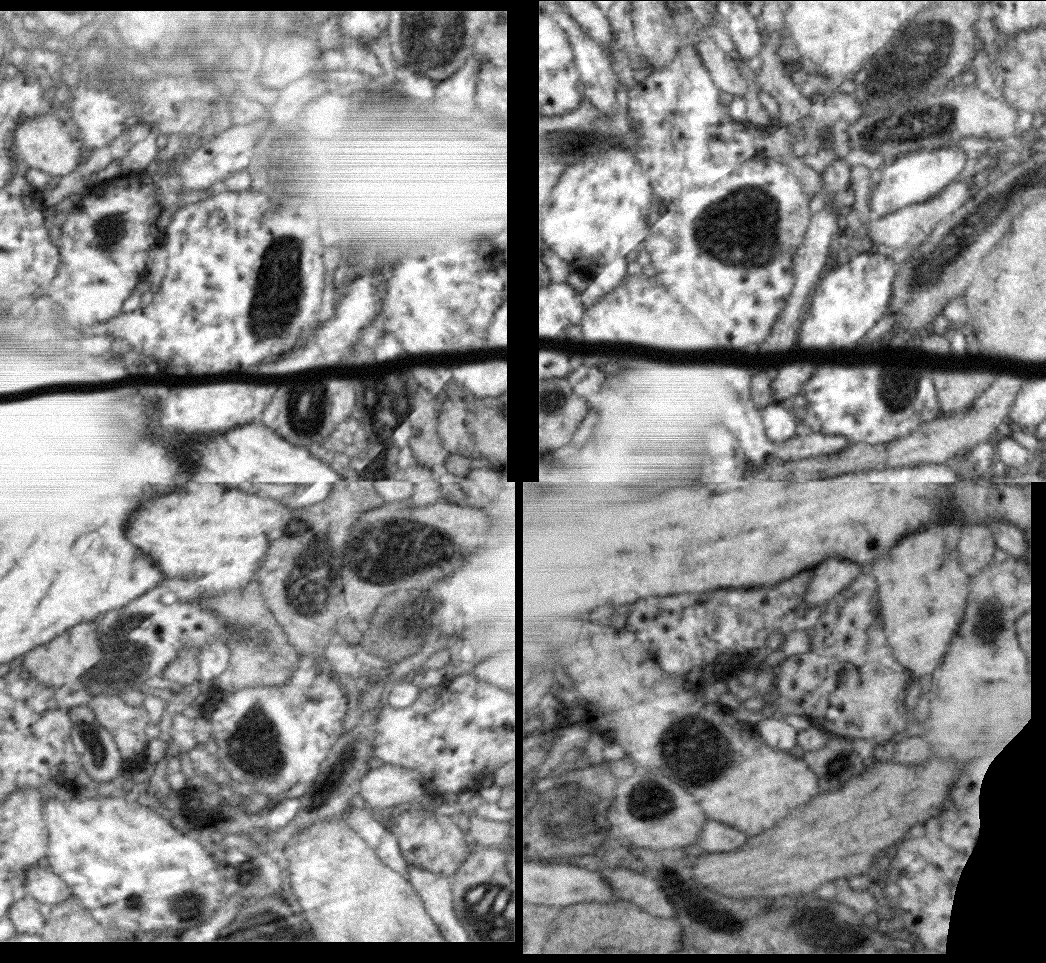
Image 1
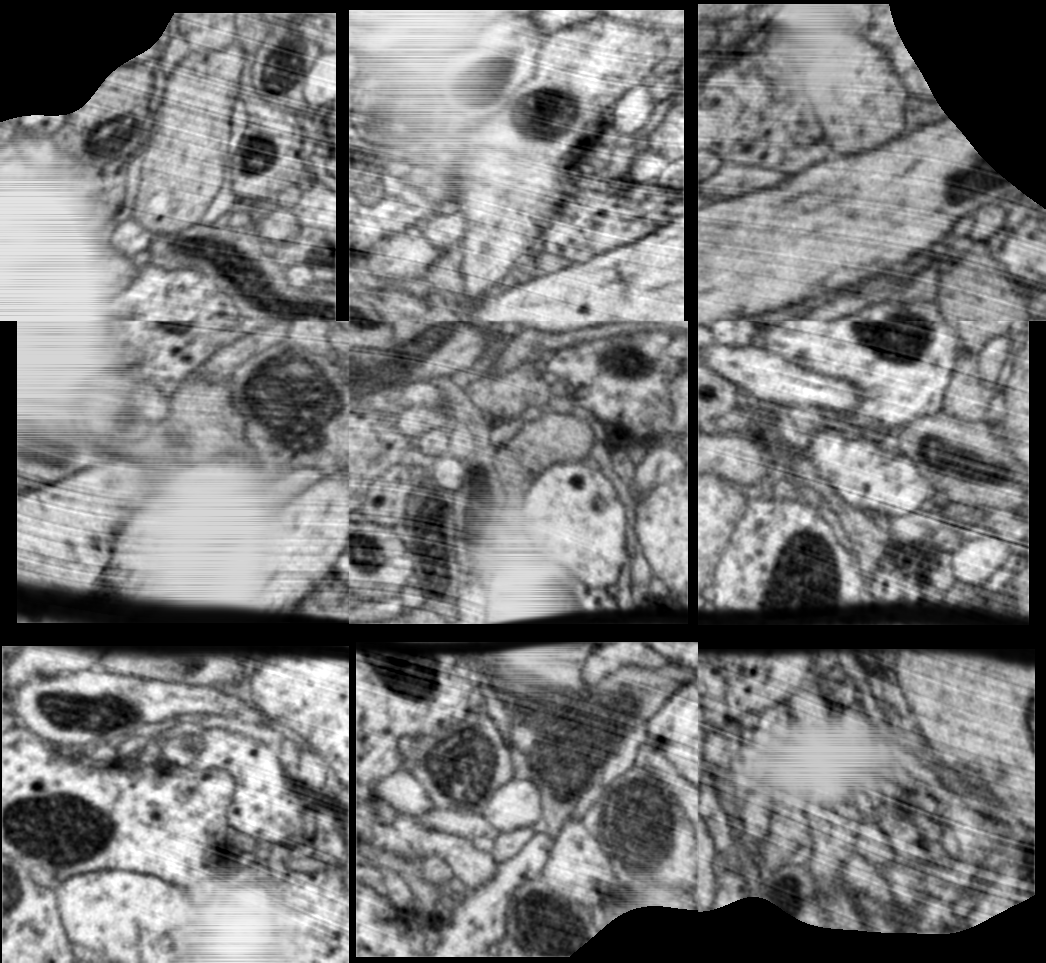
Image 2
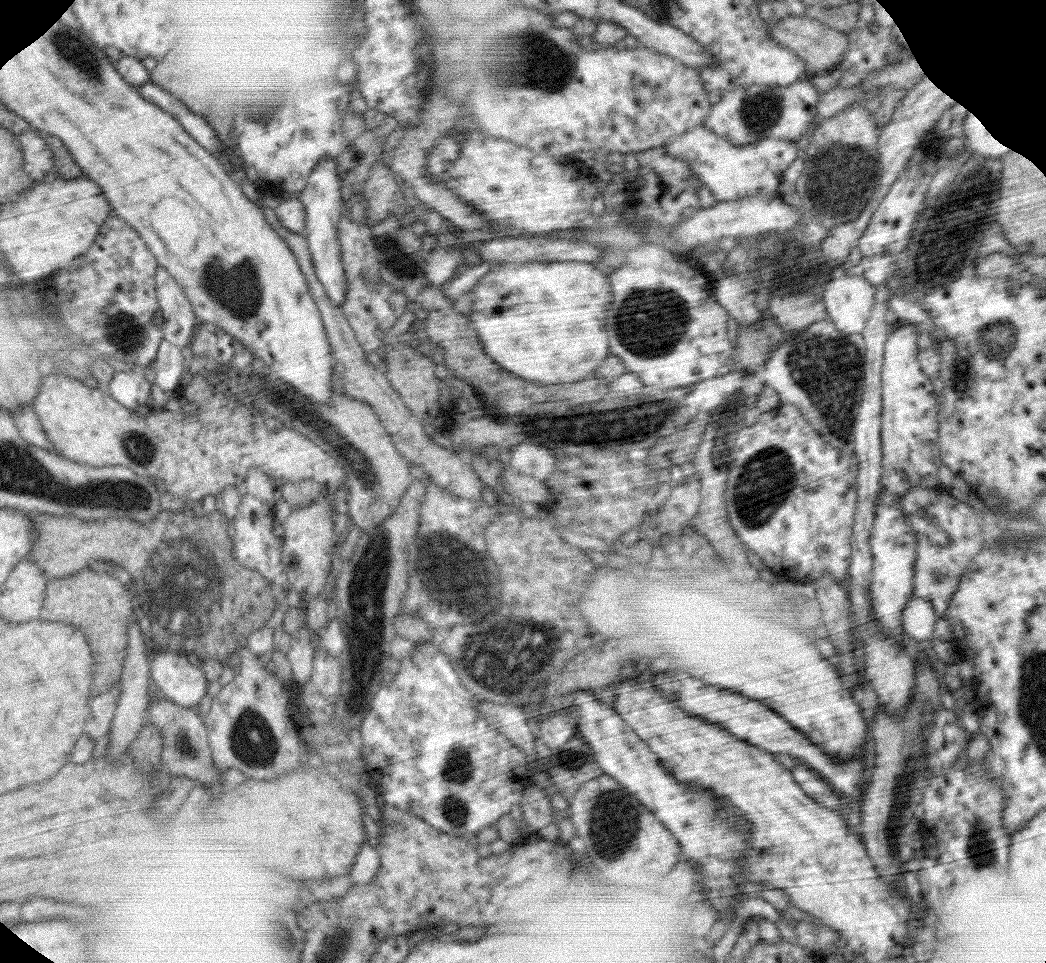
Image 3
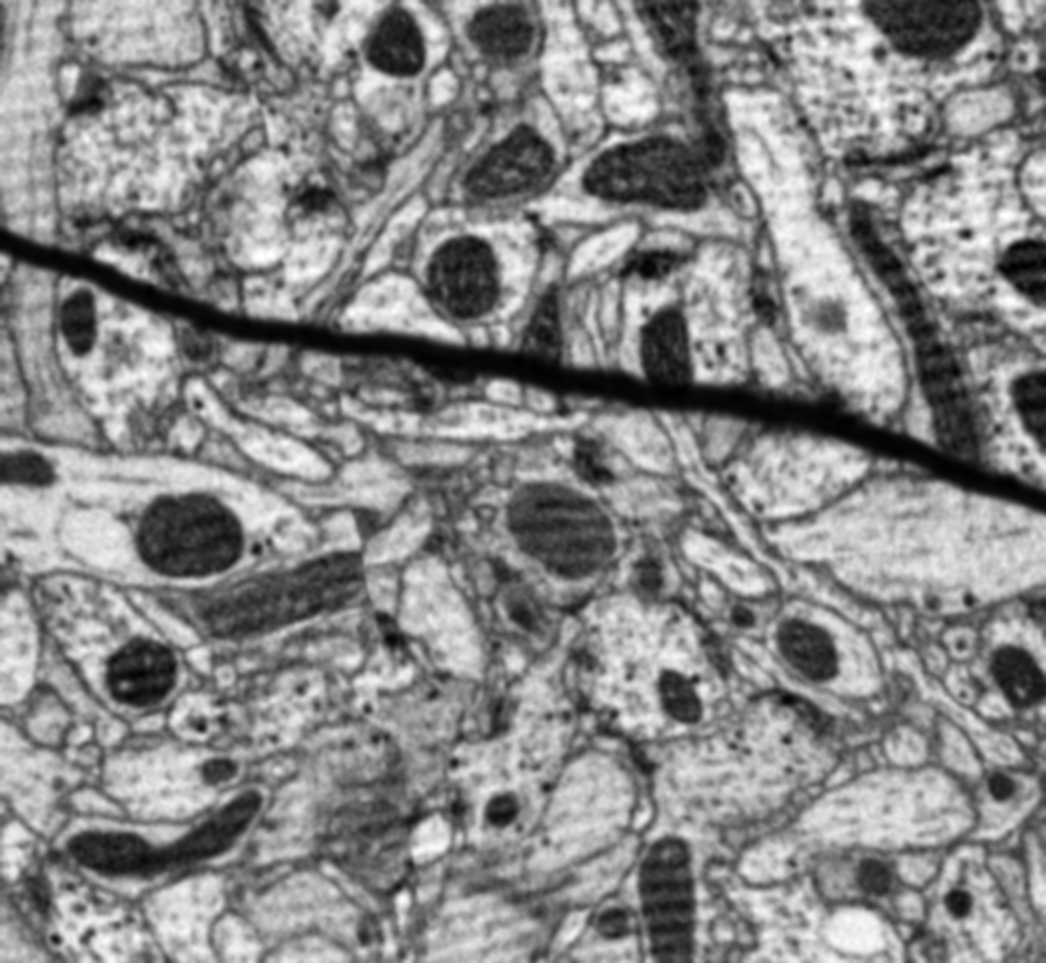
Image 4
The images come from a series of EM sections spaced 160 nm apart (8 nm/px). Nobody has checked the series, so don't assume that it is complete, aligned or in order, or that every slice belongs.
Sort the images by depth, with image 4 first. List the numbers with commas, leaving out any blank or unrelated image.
4, 3, 2, 1

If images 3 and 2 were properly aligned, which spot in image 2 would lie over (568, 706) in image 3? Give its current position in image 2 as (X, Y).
(197, 443)

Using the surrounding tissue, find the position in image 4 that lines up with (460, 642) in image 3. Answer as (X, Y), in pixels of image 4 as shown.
(606, 576)

